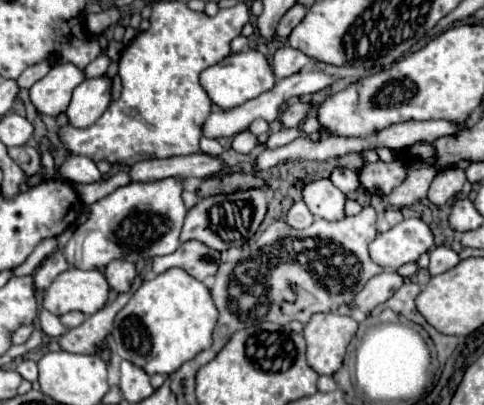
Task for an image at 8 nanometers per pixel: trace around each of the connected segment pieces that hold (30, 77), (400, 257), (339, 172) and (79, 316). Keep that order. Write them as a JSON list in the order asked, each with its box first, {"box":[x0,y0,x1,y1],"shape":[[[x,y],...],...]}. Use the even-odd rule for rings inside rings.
[{"box":[18,63,50,89],"shape":[[[38,63],[38,65],[28,67],[28,69],[18,77],[18,87],[20,87],[20,89],[30,89],[36,81],[40,81],[42,77],[46,77],[48,71],[50,71],[50,65],[48,65],[48,63]]]},{"box":[368,219,434,269],"shape":[[[404,219],[386,233],[380,233],[368,247],[370,257],[380,267],[398,269],[406,263],[416,263],[434,243],[430,227],[418,219]]]},{"box":[330,167,358,193],"shape":[[[336,167],[330,173],[330,181],[344,193],[352,193],[358,189],[358,177],[354,171],[344,169],[344,167]]]},{"box":[60,311,86,329],"shape":[[[70,311],[70,313],[66,313],[66,315],[60,315],[62,325],[64,325],[64,327],[68,327],[68,329],[78,327],[80,323],[84,323],[84,319],[86,319],[86,315],[84,315],[84,313],[80,313],[80,311]]]}]

